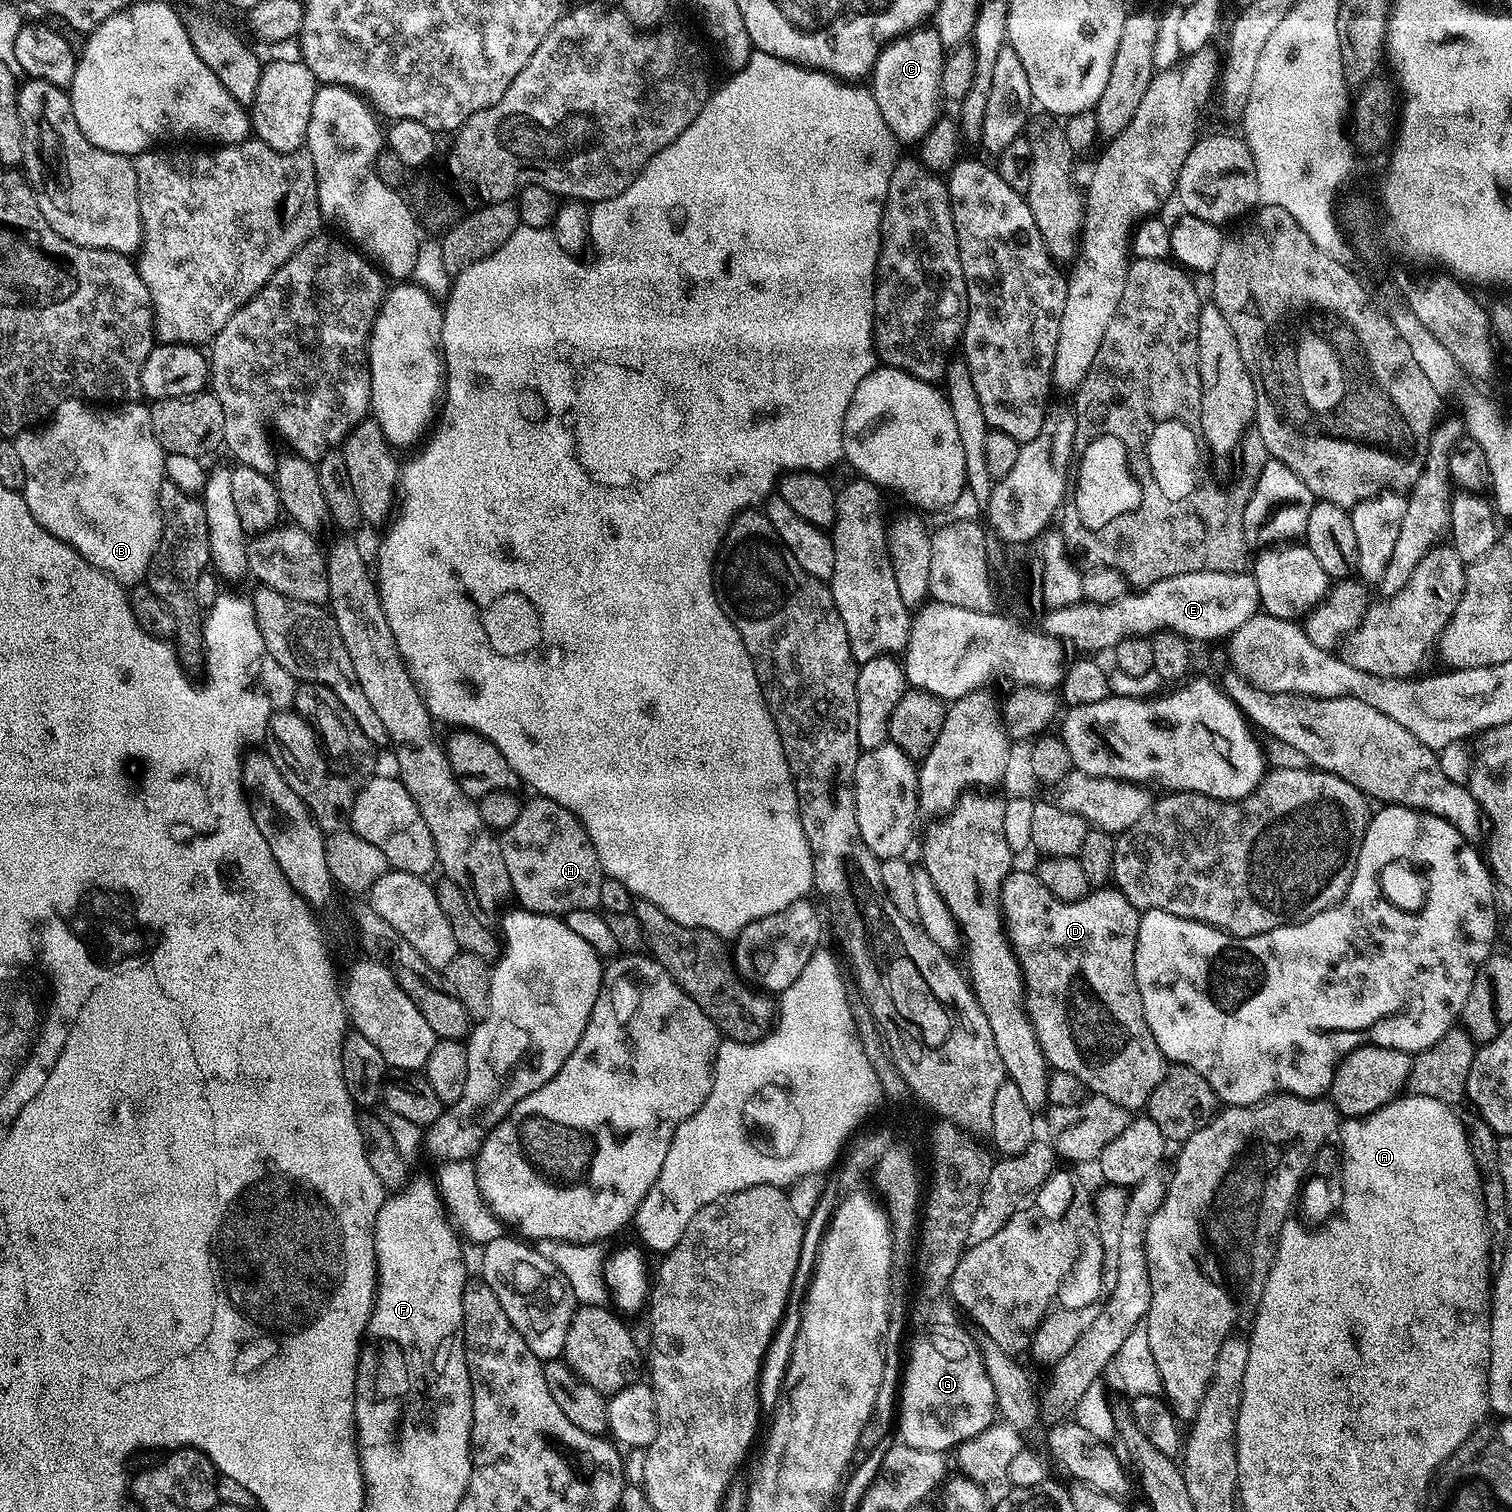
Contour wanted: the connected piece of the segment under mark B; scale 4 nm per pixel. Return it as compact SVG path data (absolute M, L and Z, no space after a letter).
M67 400L62 402L52 413L50 419L39 429L29 430L20 433L15 437L14 443L22 461L22 466L26 470L28 477L22 489L22 495L26 506L30 510L32 517L37 520L46 531L54 534L62 542L66 542L82 558L86 558L88 564L92 564L98 570L102 570L107 576L113 576L119 584L125 586L135 586L148 575L148 564L152 561L152 555L156 552L156 547L160 545L160 514L158 511L158 490L160 483L165 480L164 459L166 453L161 448L160 443L154 438L154 430L150 422L148 408L143 403L123 405L119 410L104 410L108 412L95 412L95 407L89 406L83 400Z

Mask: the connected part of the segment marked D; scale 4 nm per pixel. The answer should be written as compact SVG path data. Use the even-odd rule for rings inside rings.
M1013 870L1009 872L1002 888L1001 905L1004 907L1004 922L1008 933L1008 941L1012 944L1012 951L1016 953L1017 960L1020 961L1020 972L1024 976L1028 1017L1032 1019L1032 1029L1036 1032L1040 1048L1044 1051L1044 1056L1049 1065L1057 1072L1074 1074L1074 1078L1082 1078L1082 1082L1088 1088L1089 1093L1104 1095L1127 1110L1143 1109L1148 1103L1154 1086L1158 1086L1158 1082L1162 1082L1166 1071L1166 1061L1158 1042L1154 1042L1154 1034L1150 1034L1150 1026L1146 1022L1146 1014L1142 1010L1142 998L1138 994L1138 986L1136 985L1134 954L1138 942L1138 926L1140 925L1141 913L1121 892L1112 886L1100 888L1097 892L1096 889L1089 891L1088 895L1080 900L1059 900L1054 898L1054 894L1050 894L1050 890L1046 890L1046 886L1042 886L1042 882L1038 882L1036 873L1032 870L1028 870L1028 872Z

